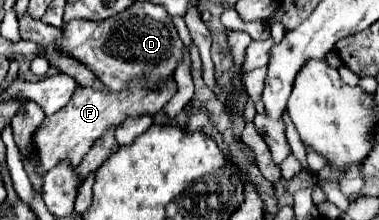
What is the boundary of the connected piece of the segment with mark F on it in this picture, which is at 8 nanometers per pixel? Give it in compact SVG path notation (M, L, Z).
M135 79L129 83L129 91L123 93L105 93L105 91L95 91L95 89L83 89L79 87L75 95L69 99L69 103L57 111L51 117L45 117L43 125L35 131L33 145L35 145L35 155L39 159L37 171L43 175L59 161L69 161L69 165L77 167L81 159L89 153L91 145L103 137L107 129L117 129L127 117L139 117L139 115L155 115L161 111L161 107L175 95L177 85L175 81L167 81L159 91L149 91L145 89L141 79Z

